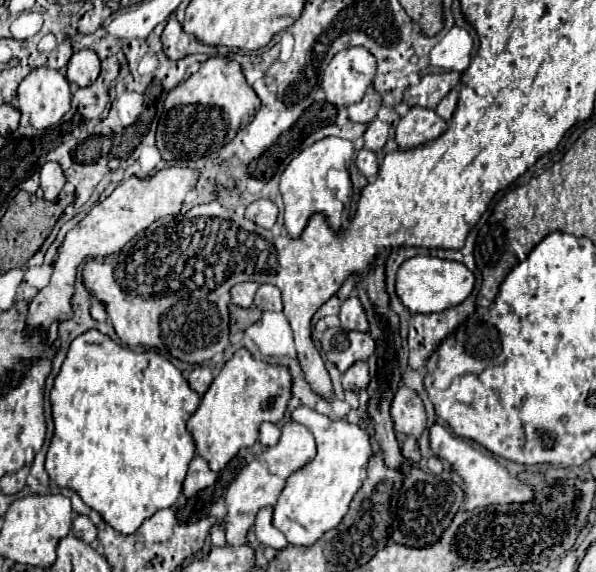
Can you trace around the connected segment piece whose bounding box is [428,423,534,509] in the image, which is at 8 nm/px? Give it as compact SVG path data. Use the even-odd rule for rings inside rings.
M434 423L430 429L430 449L436 457L446 459L454 471L464 479L468 495L464 497L464 509L476 509L476 507L488 507L492 503L524 503L532 501L532 489L526 483L520 483L516 477L512 477L506 467L502 467L498 461L485 450L479 450L472 443L456 435L450 435L448 429L444 429L440 423Z

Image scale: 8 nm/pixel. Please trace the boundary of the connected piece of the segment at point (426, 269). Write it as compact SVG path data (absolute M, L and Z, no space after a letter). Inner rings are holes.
M416 255L400 265L396 277L396 293L412 313L438 313L440 309L462 303L472 293L474 281L474 273L464 263L432 255Z

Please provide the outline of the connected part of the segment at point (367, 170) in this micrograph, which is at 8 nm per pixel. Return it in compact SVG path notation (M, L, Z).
M360 149L360 151L356 153L356 167L358 167L358 171L360 171L362 175L374 177L374 175L378 173L378 159L376 159L376 155L374 155L372 151Z

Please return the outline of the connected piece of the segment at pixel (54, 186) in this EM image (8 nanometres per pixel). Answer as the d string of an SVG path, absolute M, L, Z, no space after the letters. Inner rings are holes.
M46 163L42 167L42 175L40 175L40 187L44 191L44 199L54 201L58 197L58 193L62 191L66 179L62 173L62 167L58 163Z

